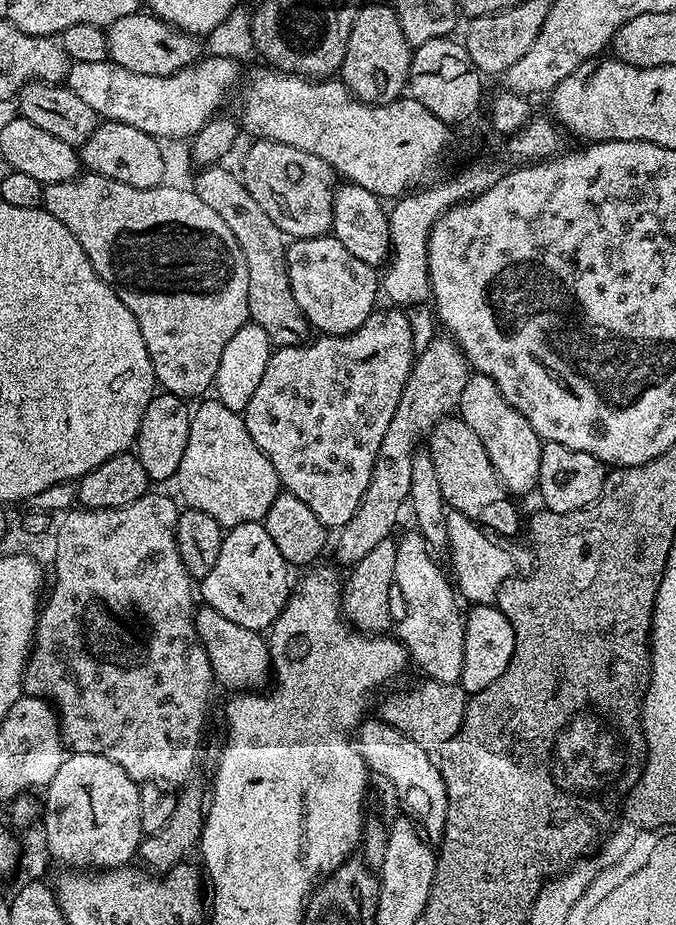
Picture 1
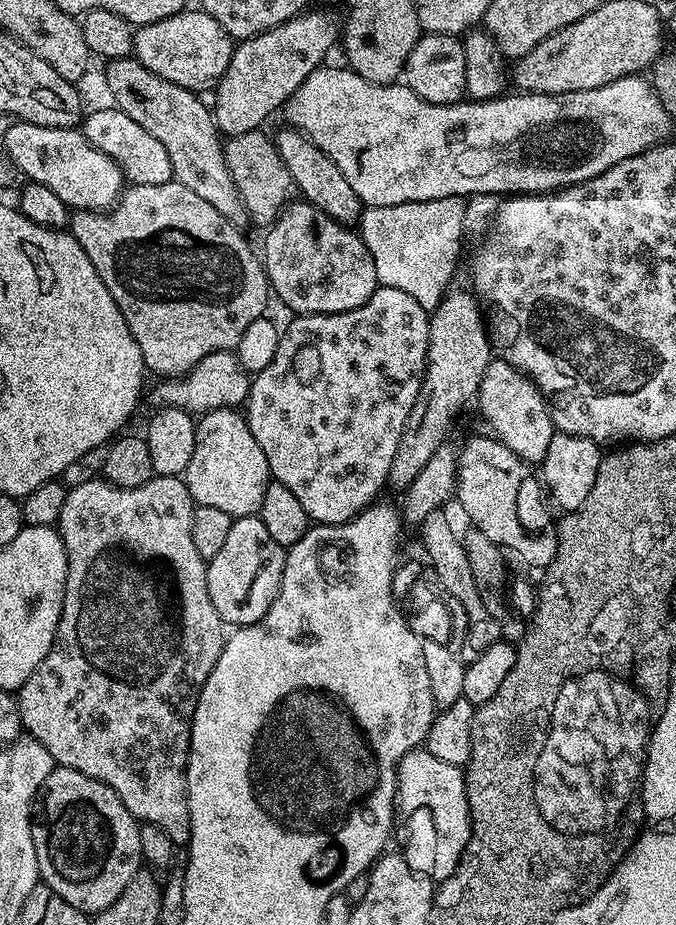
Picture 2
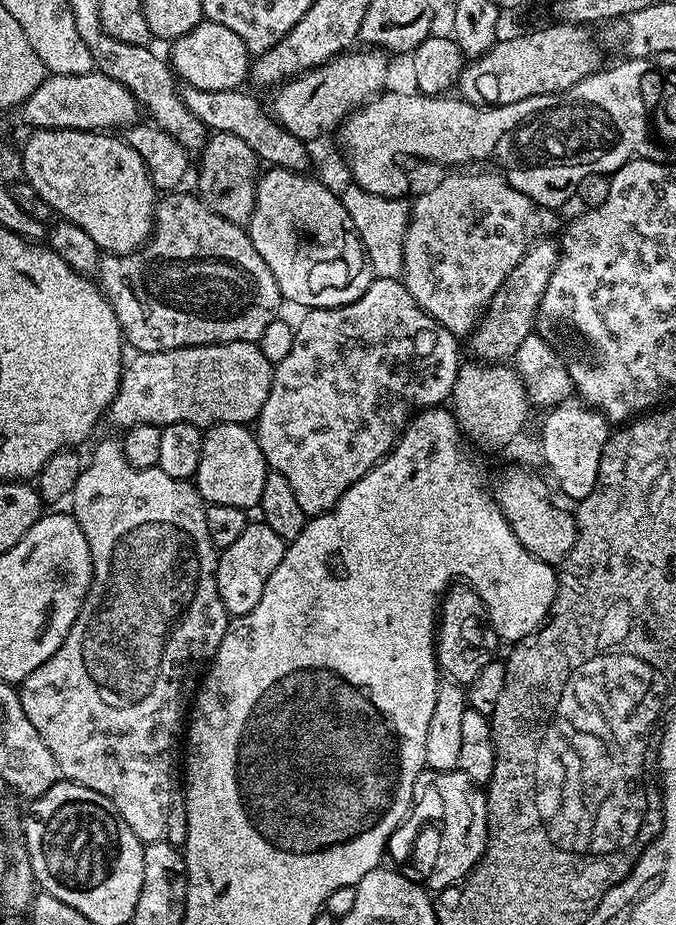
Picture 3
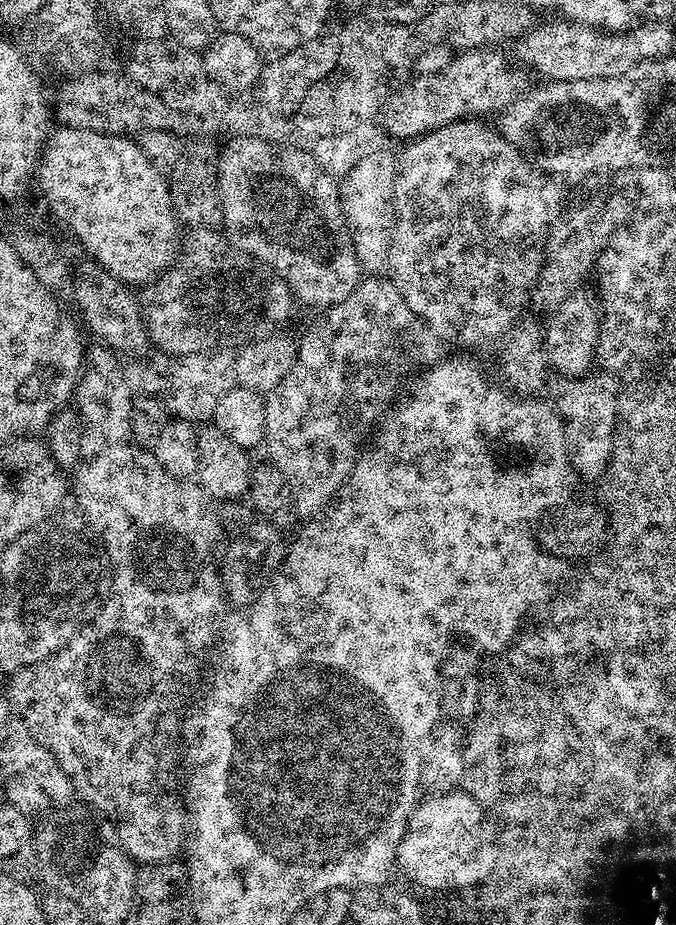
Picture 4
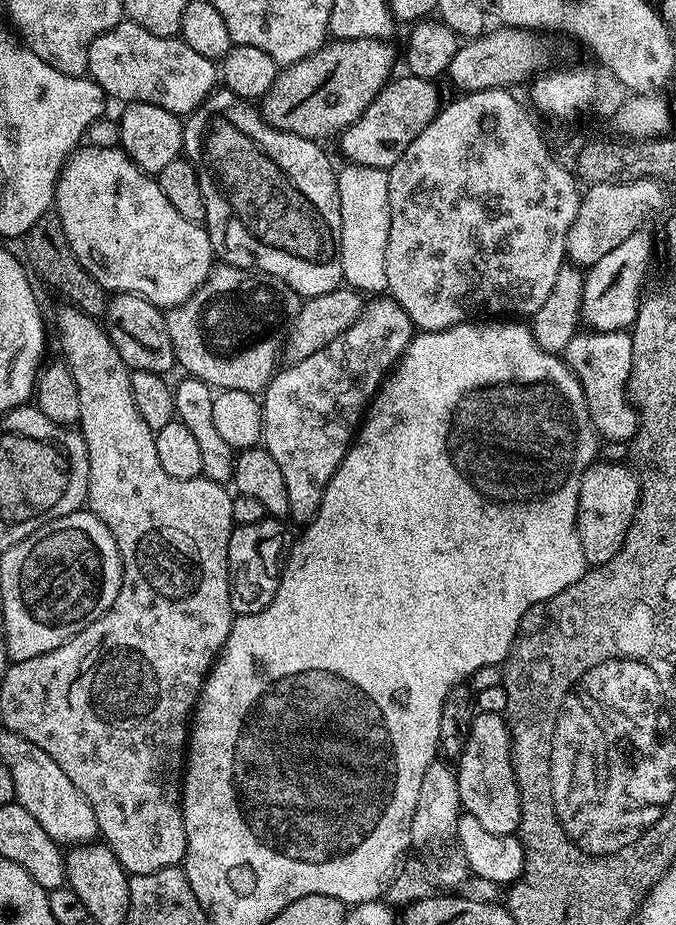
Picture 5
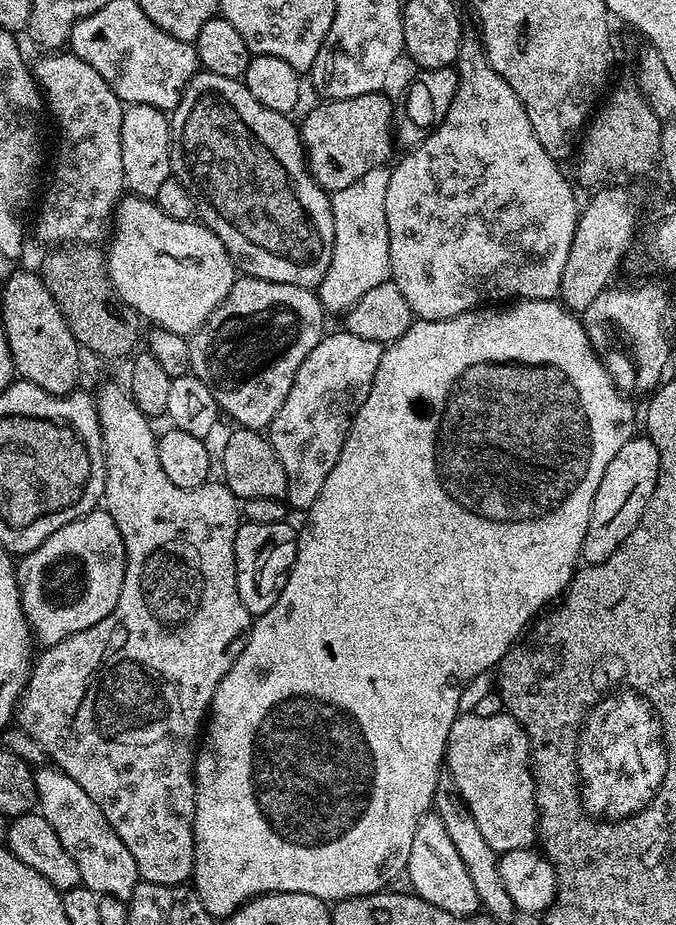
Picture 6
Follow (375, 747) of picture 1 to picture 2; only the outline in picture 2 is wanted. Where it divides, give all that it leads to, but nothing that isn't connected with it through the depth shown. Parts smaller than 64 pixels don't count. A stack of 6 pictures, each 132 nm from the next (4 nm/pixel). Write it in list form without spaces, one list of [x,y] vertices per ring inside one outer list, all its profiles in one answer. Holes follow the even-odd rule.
[[[421,746],[402,758],[400,768],[396,772],[396,787],[398,789],[398,812],[401,817],[404,817],[395,825],[394,832],[397,837],[410,834],[410,822],[406,817],[413,810],[438,812],[438,814],[444,812],[448,846],[450,842],[456,846],[456,836],[462,846],[468,845],[472,833],[472,819],[468,809],[466,782],[461,765],[442,762],[442,758],[434,758],[434,754],[430,754],[427,747]],[[428,802],[434,806],[426,806]]]

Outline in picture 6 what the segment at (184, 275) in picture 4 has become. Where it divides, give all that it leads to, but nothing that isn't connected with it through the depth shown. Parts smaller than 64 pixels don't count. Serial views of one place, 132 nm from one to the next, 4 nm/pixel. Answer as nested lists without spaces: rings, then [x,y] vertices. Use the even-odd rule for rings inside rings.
[[[241,275],[214,314],[210,314],[210,318],[206,318],[204,325],[188,340],[191,375],[197,376],[207,386],[210,394],[214,394],[221,413],[237,420],[235,423],[239,427],[267,429],[282,402],[286,402],[286,394],[290,394],[298,366],[306,362],[306,354],[310,354],[310,350],[314,350],[314,346],[318,346],[320,339],[326,335],[324,319],[324,307],[313,289]]]

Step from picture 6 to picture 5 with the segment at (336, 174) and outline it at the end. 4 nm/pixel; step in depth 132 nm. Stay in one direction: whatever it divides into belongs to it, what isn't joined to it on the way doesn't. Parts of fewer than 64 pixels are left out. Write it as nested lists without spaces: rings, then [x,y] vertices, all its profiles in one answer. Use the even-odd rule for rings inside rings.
[[[403,75],[389,79],[374,102],[366,106],[364,113],[339,133],[340,152],[347,163],[385,170],[392,168],[394,162],[406,154],[406,146],[410,146],[410,142],[414,142],[414,138],[418,138],[418,134],[422,134],[422,130],[426,130],[426,126],[430,126],[430,122],[440,112],[442,99],[435,88],[437,85],[426,78]]]

